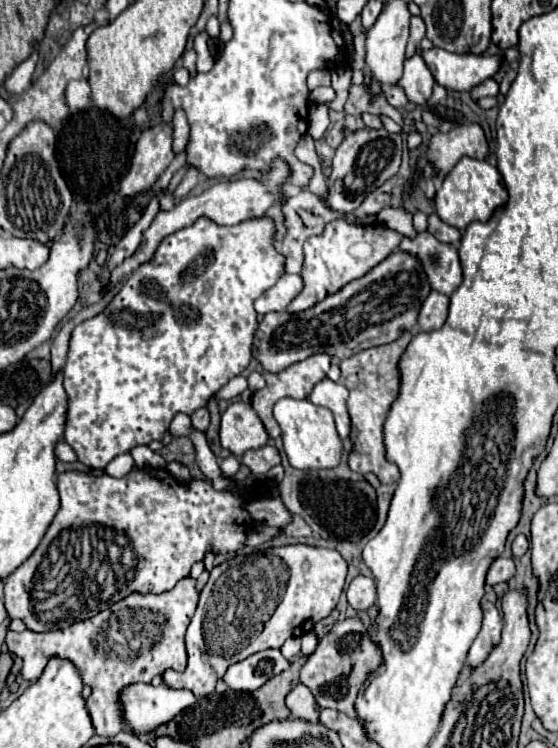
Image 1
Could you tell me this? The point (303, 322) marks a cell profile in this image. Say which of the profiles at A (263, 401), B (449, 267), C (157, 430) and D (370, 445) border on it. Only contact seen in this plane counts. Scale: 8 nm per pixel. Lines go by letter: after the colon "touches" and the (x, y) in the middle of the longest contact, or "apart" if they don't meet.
A: touches (299, 361)
B: touches (422, 265)
C: touches (254, 340)
D: touches (377, 345)

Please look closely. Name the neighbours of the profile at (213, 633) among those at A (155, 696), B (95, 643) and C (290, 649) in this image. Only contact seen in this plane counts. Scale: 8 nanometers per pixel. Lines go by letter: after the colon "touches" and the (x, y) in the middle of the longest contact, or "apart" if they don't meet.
A: touches (180, 689)
B: touches (184, 641)
C: touches (287, 639)

